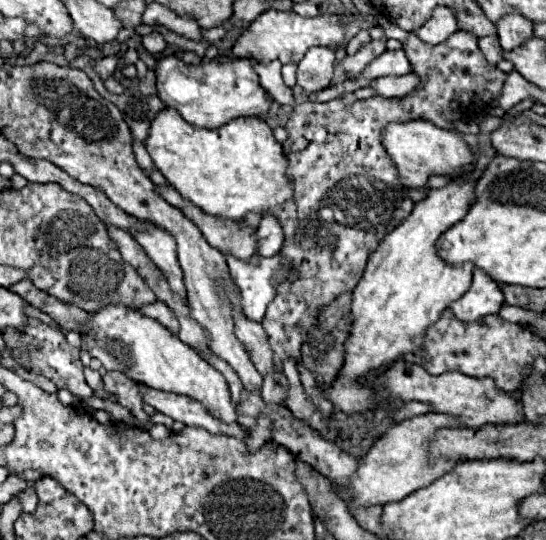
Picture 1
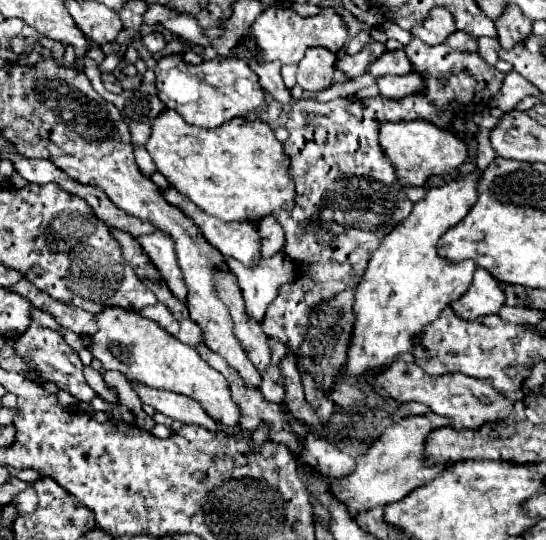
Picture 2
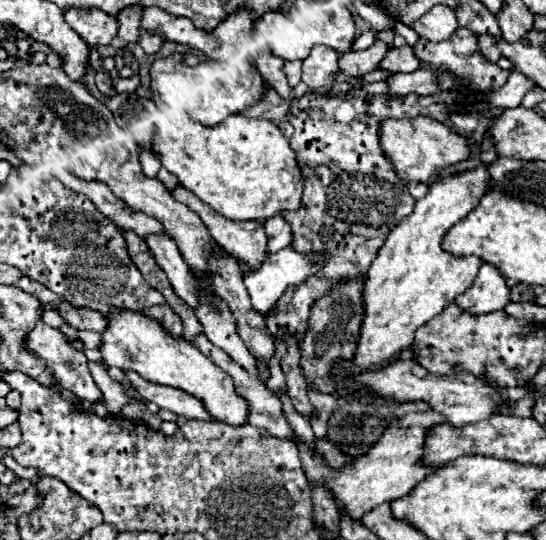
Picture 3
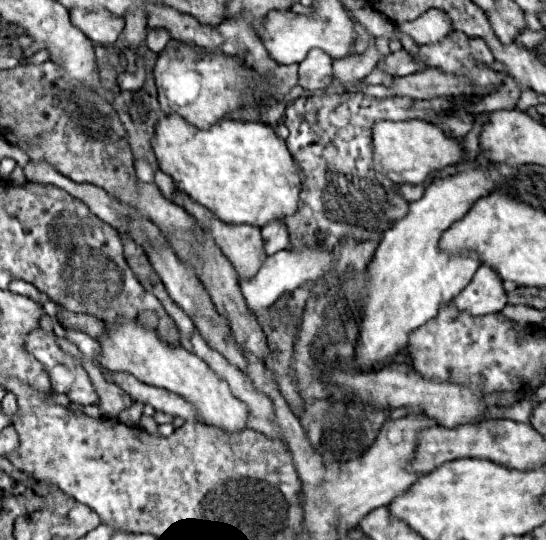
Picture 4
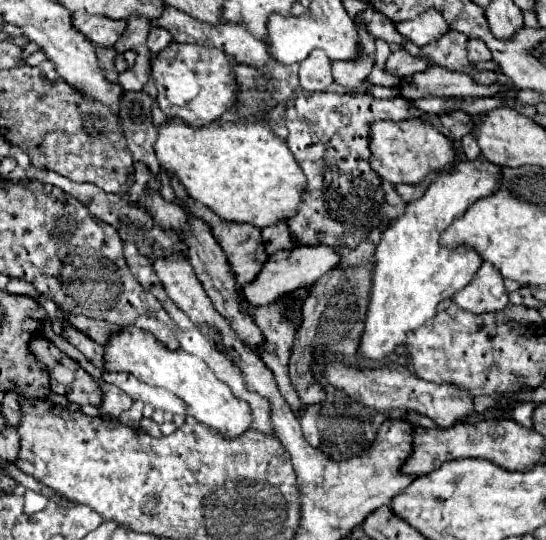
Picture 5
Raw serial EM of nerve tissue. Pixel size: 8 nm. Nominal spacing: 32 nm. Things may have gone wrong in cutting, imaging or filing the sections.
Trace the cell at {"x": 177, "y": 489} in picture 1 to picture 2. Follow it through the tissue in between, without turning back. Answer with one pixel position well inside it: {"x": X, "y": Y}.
{"x": 245, "y": 501}

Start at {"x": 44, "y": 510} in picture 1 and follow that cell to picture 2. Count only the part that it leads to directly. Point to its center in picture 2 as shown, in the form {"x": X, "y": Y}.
{"x": 60, "y": 520}

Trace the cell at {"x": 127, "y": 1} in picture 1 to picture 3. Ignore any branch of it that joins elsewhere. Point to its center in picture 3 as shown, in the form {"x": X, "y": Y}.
{"x": 130, "y": 22}

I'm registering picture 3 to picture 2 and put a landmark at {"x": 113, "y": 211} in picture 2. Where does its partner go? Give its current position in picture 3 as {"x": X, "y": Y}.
{"x": 118, "y": 208}

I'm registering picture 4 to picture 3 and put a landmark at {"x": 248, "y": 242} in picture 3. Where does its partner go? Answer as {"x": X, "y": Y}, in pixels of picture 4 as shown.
{"x": 243, "y": 245}

